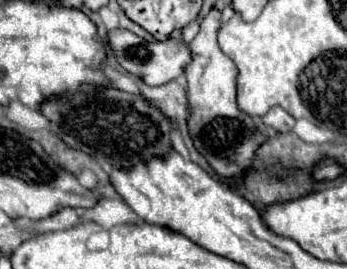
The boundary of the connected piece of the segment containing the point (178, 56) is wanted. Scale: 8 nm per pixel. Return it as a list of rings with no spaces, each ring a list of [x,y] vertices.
[[[113,29],[113,31],[109,31],[109,47],[111,47],[111,53],[117,57],[117,61],[127,71],[141,77],[147,85],[165,85],[165,83],[177,79],[179,75],[183,75],[185,67],[191,63],[189,45],[183,43],[183,39],[147,43],[145,39],[137,37],[135,33],[131,33],[127,29]]]

